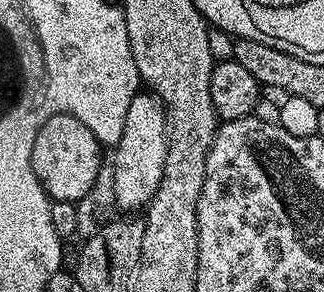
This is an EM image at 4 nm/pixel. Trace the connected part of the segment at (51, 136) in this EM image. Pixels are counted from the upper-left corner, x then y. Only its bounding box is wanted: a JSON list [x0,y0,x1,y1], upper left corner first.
[33,114,104,203]

